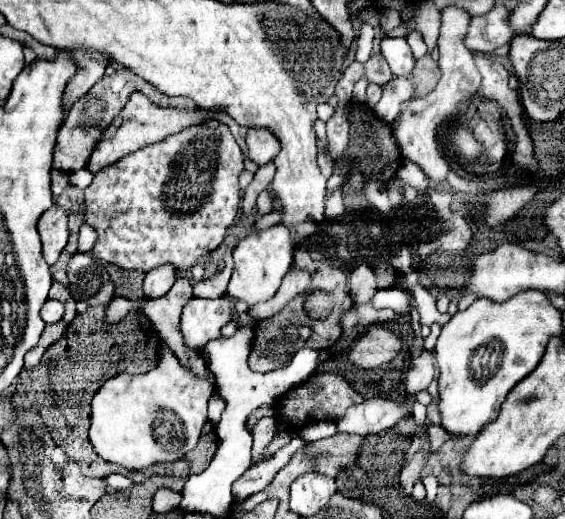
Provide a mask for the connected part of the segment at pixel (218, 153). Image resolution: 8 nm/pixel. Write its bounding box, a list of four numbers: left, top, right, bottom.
[83,120,243,272]

